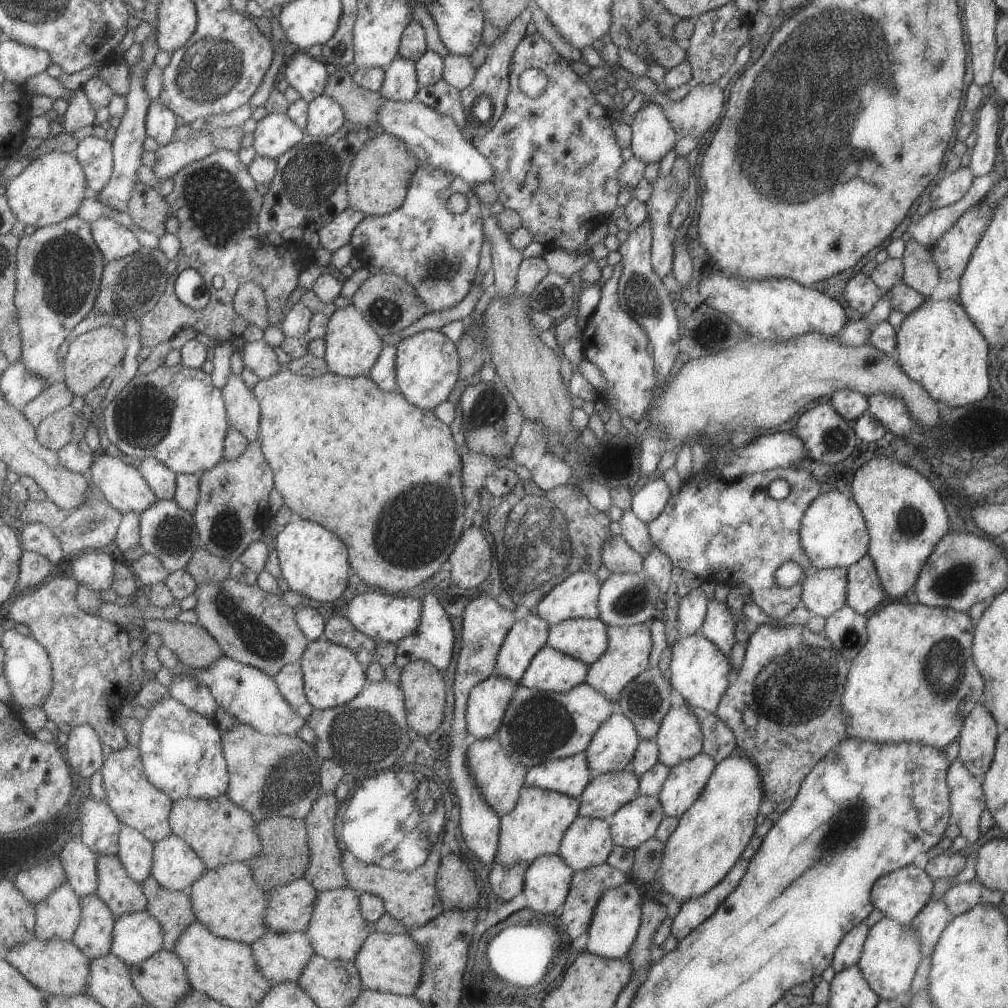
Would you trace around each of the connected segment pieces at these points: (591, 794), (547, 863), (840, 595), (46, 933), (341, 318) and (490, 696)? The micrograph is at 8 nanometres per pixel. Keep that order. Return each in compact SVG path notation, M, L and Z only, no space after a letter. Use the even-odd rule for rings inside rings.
M631 769L594 774L579 794L577 816L606 819L636 797L638 787L638 778Z
M558 855L539 856L524 876L525 908L543 919L563 905L574 872Z
M846 568L813 569L813 573L804 576L800 583L802 584L802 593L800 594L802 606L814 615L827 618L846 604Z
M69 882L35 905L36 936L43 940L72 940L81 925L81 897Z
M353 304L338 308L337 312L331 317L328 328L326 360L330 371L351 378L366 376L383 352L385 346L383 337Z
M495 671L487 679L477 683L468 702L468 729L476 739L493 737L503 722L505 711L518 682Z

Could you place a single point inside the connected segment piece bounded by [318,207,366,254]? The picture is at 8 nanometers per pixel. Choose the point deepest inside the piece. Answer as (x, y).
(334, 236)

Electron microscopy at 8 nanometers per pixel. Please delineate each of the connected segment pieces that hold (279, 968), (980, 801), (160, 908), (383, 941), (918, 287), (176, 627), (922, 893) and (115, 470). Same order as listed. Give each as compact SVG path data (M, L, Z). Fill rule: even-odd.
M268 931L252 945L257 966L265 978L281 982L297 982L316 956L308 932L279 933Z
M958 757L950 762L945 780L949 790L948 824L959 828L967 844L974 844L980 836L980 814L985 809L981 781L969 775Z
M153 877L145 880L144 892L148 897L148 912L160 921L164 929L164 949L173 951L188 928L198 920L188 892L169 890Z
M375 930L369 934L369 939L365 940L355 964L364 989L397 995L415 995L421 985L421 976L424 976L425 954L409 933L393 935Z
M916 240L905 242L902 260L902 282L926 299L940 278L930 252Z
M180 618L173 620L146 620L144 627L150 632L161 634L163 638L164 648L169 648L179 659L179 663L183 666L189 667L191 670L205 670L211 668L211 664L215 664L217 660L221 660L225 656L223 648L219 642L213 638L211 632L204 628L199 623L187 624L182 623Z
M913 863L893 870L889 874L881 876L870 891L869 902L871 906L883 914L889 920L895 920L901 926L909 925L909 922L927 905L932 893L933 880L925 874L924 870L917 868Z
M97 455L88 477L93 486L99 486L111 505L123 514L142 514L158 500L140 468L133 468L120 458Z

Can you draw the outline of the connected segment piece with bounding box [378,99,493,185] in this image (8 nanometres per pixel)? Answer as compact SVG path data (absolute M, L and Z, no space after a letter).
M416 100L412 102L391 101L381 106L378 125L393 136L400 137L409 150L417 156L420 164L431 164L443 172L455 174L467 183L488 184L493 179L489 160L474 148L472 140L467 140L459 124L451 116L443 116L435 108L430 108Z

